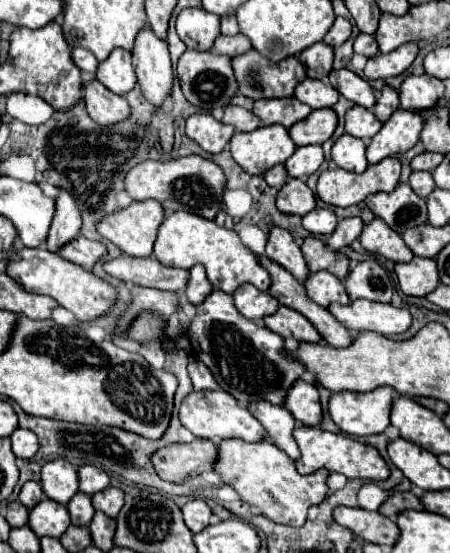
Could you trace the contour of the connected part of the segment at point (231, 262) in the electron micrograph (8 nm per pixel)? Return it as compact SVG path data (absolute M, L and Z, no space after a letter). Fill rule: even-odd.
M175 211L165 217L163 225L159 227L153 255L165 267L191 269L193 265L201 263L207 271L211 285L225 293L233 293L243 283L251 283L259 291L267 291L271 285L271 277L269 277L267 269L259 263L257 255L241 243L239 235L235 231L219 227L215 221L209 221L201 215L193 215L187 211Z

